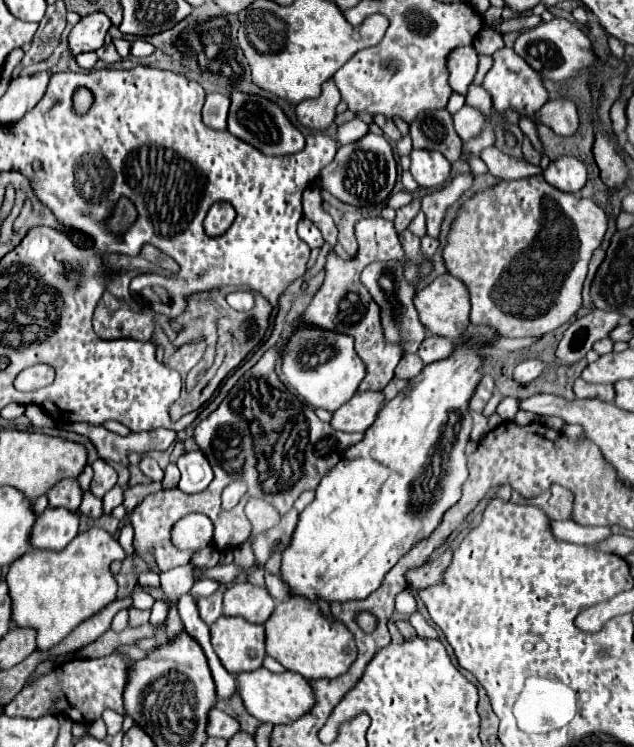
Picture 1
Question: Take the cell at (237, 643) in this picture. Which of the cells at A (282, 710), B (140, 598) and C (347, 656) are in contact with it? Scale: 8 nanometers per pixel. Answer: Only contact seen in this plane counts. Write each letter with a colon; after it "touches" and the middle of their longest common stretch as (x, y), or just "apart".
A: touches (248, 670)
B: apart
C: touches (264, 639)

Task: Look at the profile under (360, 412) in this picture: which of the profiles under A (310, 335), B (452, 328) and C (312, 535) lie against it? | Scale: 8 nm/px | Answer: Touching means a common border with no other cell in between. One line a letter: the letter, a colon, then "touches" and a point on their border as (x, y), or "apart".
A: touches (344, 402)
B: apart
C: touches (376, 417)

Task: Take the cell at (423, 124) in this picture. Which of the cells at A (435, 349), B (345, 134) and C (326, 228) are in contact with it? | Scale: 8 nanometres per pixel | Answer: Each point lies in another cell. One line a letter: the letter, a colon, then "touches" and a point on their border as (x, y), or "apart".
A: apart
B: apart
C: apart

